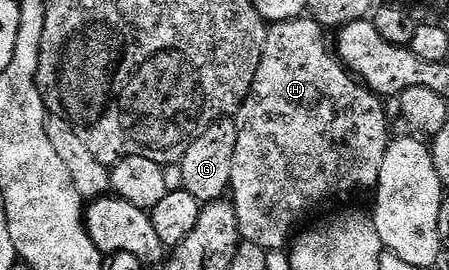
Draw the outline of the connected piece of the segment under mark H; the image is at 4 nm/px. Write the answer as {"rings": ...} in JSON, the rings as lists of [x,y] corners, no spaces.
{"rings":[[[311,16],[292,18],[288,22],[273,22],[268,27],[266,48],[262,48],[262,64],[258,64],[258,76],[254,76],[254,84],[246,96],[246,100],[236,111],[234,121],[238,128],[238,148],[234,148],[234,172],[230,172],[230,201],[238,216],[238,232],[243,241],[258,244],[258,248],[266,251],[283,251],[293,237],[292,229],[300,222],[303,214],[311,212],[315,206],[328,202],[331,198],[340,198],[343,194],[352,194],[355,190],[371,191],[378,184],[378,176],[382,172],[382,159],[386,156],[386,148],[390,141],[388,121],[390,115],[386,109],[385,99],[369,90],[343,62],[329,31],[318,24]]]}

